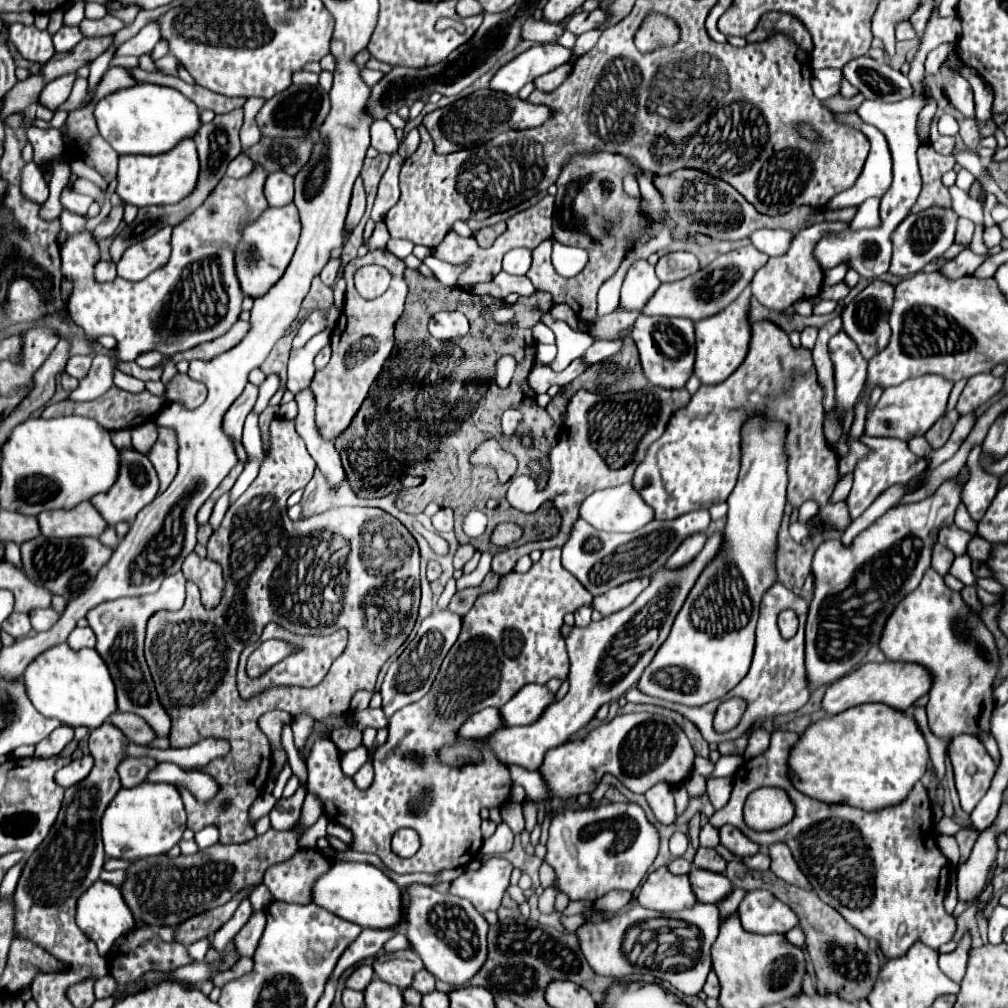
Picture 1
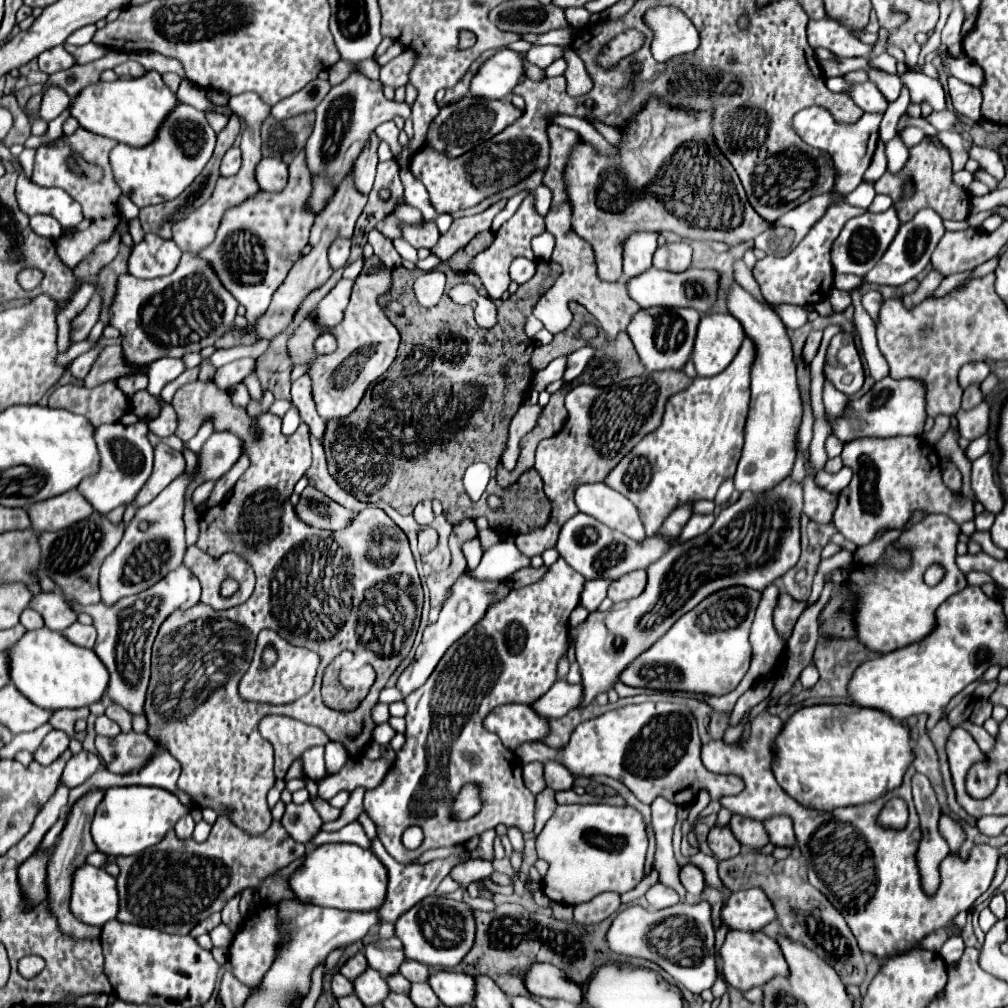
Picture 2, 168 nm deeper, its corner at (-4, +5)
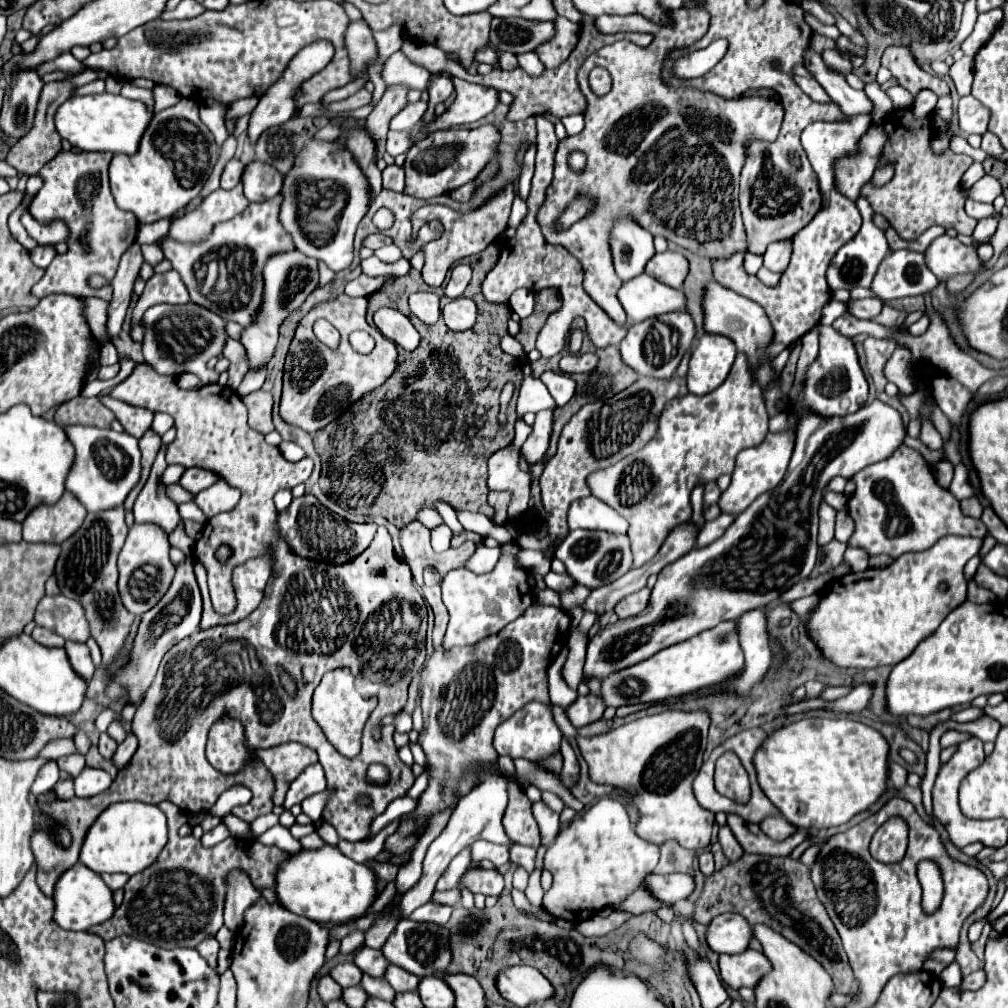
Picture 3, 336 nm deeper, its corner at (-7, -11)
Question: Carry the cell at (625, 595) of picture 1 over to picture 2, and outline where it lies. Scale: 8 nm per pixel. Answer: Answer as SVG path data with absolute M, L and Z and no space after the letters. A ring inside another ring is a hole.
M636 570L636 572L622 576L620 580L614 580L608 588L608 598L612 602L636 598L644 590L644 586L646 586L646 570Z

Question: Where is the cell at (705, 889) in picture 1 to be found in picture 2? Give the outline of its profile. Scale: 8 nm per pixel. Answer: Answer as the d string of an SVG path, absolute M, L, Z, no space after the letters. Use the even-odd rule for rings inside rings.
M694 864L680 866L680 882L688 890L688 894L694 894L694 896L700 896L702 888L704 888L704 876L702 876L700 868L696 868Z

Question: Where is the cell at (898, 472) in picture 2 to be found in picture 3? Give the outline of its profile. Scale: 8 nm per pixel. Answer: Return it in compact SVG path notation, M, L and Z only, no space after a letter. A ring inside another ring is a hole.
M897 448L895 456L859 470L853 478L855 492L847 502L847 512L855 522L855 530L847 546L863 548L869 556L887 554L899 558L903 552L921 552L947 534L983 538L985 524L961 512L959 500L933 476L927 460L913 448Z

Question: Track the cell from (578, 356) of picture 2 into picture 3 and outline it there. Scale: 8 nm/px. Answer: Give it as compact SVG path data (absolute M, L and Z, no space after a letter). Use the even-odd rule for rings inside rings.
M545 372L545 374L541 376L541 380L543 380L545 386L549 388L549 392L551 392L551 396L555 398L557 406L565 406L565 404L573 398L575 388L577 388L575 380L573 380L571 376L567 376L567 374Z

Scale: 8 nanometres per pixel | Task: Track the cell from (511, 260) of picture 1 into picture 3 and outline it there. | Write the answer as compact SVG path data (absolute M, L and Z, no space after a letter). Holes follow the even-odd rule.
M517 288L511 294L509 306L513 312L517 312L521 318L527 318L533 312L533 292L527 288Z

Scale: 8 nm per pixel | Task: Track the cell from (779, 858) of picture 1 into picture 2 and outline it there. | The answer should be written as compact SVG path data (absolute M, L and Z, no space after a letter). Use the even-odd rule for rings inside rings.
M770 816L764 820L764 828L770 834L770 842L776 846L794 846L796 836L792 830L792 820L788 816Z

